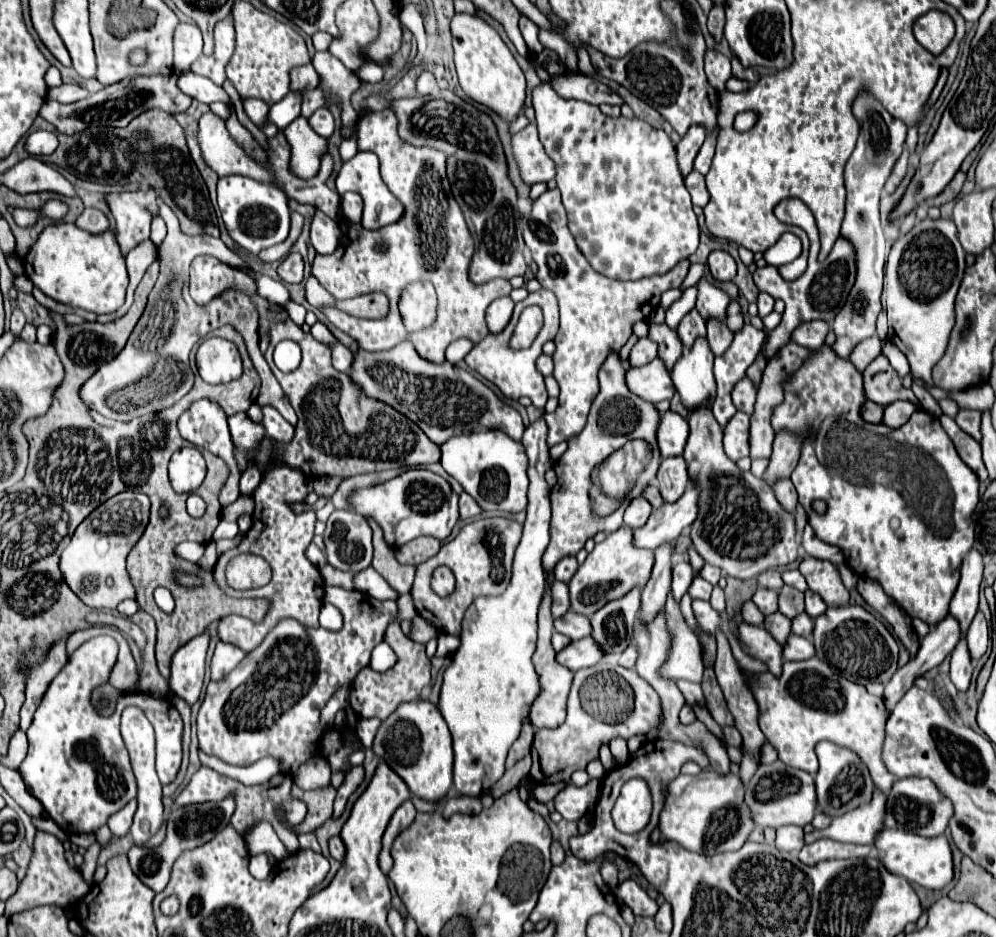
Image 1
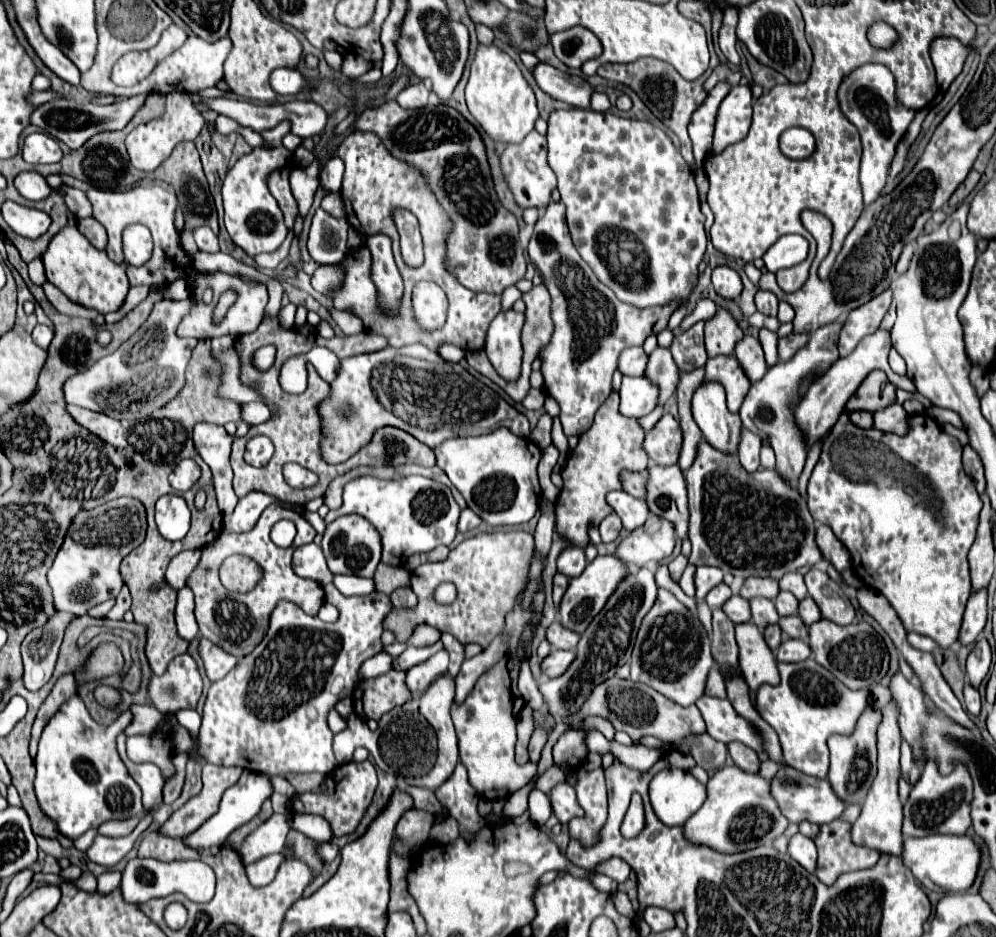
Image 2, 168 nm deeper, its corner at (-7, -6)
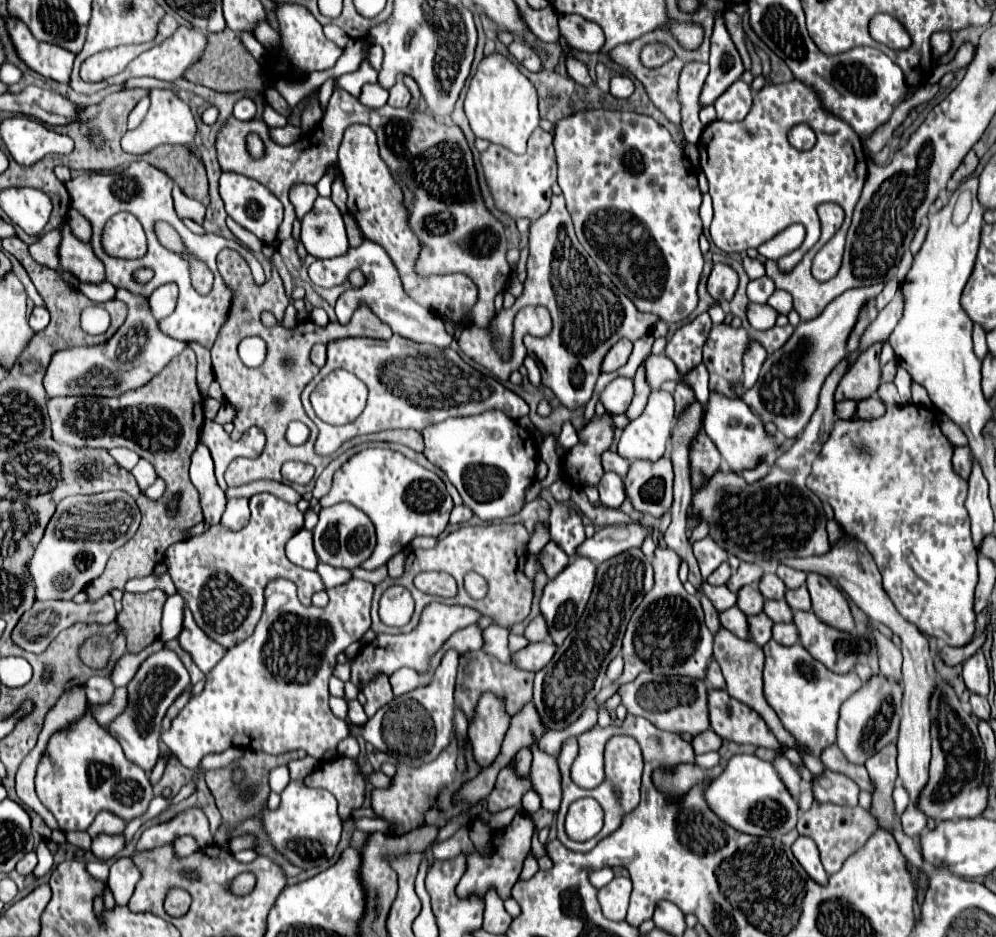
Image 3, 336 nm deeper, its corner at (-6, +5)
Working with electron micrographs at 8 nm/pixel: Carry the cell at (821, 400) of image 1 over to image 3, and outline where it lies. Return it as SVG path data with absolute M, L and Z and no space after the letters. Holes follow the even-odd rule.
M905 404L905 406L893 406L889 408L889 412L877 420L861 420L861 418L853 418L853 420L837 420L829 440L825 442L825 448L821 450L819 458L813 462L813 472L807 478L807 488L811 492L817 494L817 498L823 504L829 504L835 512L835 520L837 524L843 528L843 532L859 542L863 542L867 546L867 550L871 552L881 576L883 576L883 588L889 594L889 598L893 600L895 608L899 610L899 614L915 624L919 628L919 632L935 636L939 640L945 640L947 646L963 646L973 638L975 632L975 612L973 612L973 590L977 584L977 550L971 542L971 528L969 528L969 514L965 510L965 498L967 498L967 480L963 480L959 474L955 474L953 464L953 444L947 440L947 436L941 432L939 422L935 418L935 414L929 408L917 406L917 404Z

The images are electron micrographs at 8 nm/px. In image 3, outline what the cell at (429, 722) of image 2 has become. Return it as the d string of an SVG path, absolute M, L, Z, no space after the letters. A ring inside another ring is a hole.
M449 650L439 668L435 670L431 682L423 688L415 688L403 696L395 696L389 704L385 704L373 718L369 718L363 726L349 724L349 736L361 736L365 742L373 744L377 750L393 756L401 764L421 766L425 762L435 760L453 740L453 692L455 692L455 676L457 676L459 654Z

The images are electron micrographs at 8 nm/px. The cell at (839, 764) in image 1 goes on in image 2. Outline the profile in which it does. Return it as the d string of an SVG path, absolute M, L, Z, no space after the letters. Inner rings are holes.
M868 705L850 735L832 735L828 739L828 747L830 747L828 781L832 783L832 789L836 791L836 795L848 805L862 803L872 785L872 777L876 777L876 753L878 753L876 751L876 729L880 721L882 721L882 709L876 705Z

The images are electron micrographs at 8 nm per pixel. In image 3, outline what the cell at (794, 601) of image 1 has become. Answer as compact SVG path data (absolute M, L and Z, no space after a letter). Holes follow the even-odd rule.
M765 574L759 582L759 590L769 600L785 600L787 586L775 574Z

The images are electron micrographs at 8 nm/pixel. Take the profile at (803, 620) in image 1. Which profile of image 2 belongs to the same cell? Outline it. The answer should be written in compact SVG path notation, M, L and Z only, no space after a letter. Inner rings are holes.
M788 615L788 617L780 617L778 621L784 637L794 637L794 639L802 639L808 641L808 627L802 625L798 615Z

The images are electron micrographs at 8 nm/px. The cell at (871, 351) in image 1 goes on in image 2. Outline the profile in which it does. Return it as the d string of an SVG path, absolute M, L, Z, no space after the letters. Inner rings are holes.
M878 329L876 333L864 337L858 347L848 355L838 359L832 369L828 369L828 373L824 377L820 377L820 381L814 381L810 385L810 389L806 391L804 399L800 401L798 409L796 409L796 419L800 421L800 425L804 425L804 429L808 429L808 445L812 445L814 441L822 439L838 421L846 401L854 395L854 391L860 387L860 383L866 379L866 375L874 369L882 369L886 373L890 373L888 367L888 351L890 351L890 331L886 329Z

